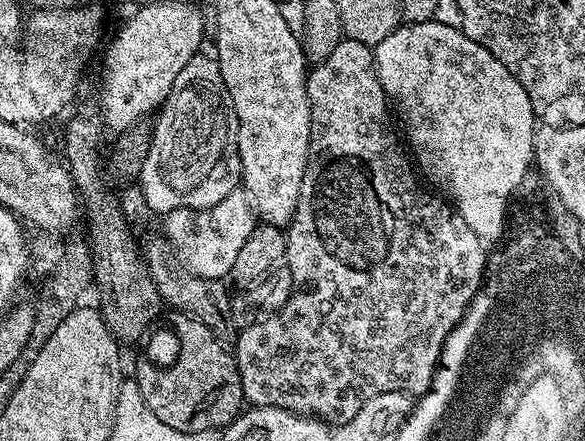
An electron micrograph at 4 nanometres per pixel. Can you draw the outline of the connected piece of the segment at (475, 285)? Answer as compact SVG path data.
M344 37L338 42L336 49L332 49L332 53L324 57L324 61L315 63L309 68L306 76L306 92L310 98L310 157L306 161L306 172L304 181L300 185L298 204L284 231L286 236L284 263L290 268L294 278L294 292L290 294L286 304L267 319L245 324L239 330L236 340L236 348L238 347L236 362L242 382L242 398L247 404L284 409L297 415L309 415L321 419L327 425L337 425L352 421L352 417L356 417L356 413L360 413L360 409L364 409L364 405L372 401L372 397L380 397L380 393L407 391L408 394L419 397L430 390L438 360L445 349L445 341L464 317L466 307L482 286L488 251L482 248L485 247L484 240L476 233L472 233L464 217L458 215L449 200L438 196L447 192L446 187L436 185L434 178L428 177L427 171L420 167L418 146L410 147L407 140L400 135L398 137L392 129L390 103L374 68L372 48L360 41L352 41Z

